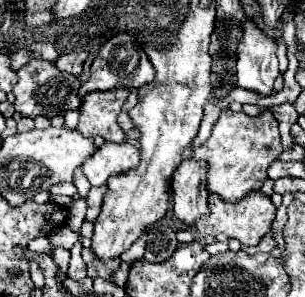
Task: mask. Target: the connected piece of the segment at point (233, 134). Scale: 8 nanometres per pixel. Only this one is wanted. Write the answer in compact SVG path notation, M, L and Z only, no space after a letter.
M225 110L205 144L193 150L195 160L207 162L207 190L225 202L237 202L247 192L259 190L267 180L269 164L283 152L275 116L267 110L257 118Z

